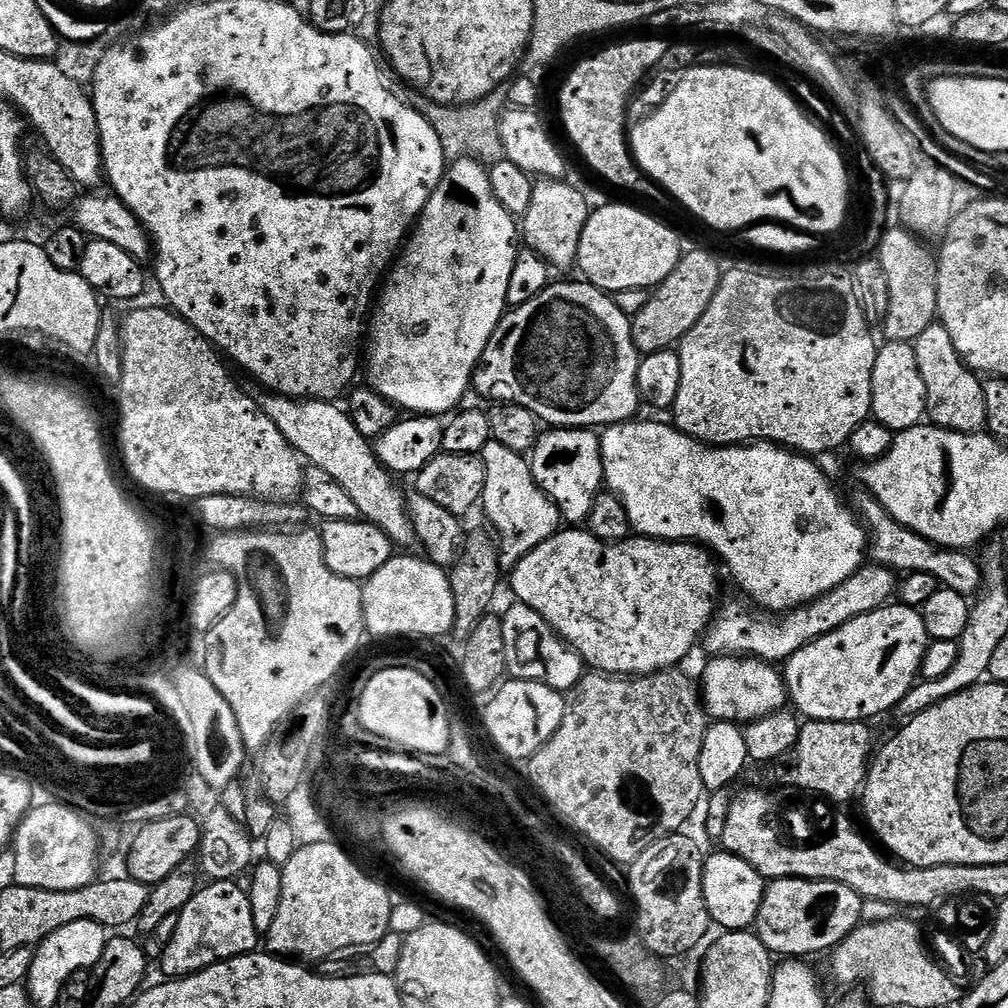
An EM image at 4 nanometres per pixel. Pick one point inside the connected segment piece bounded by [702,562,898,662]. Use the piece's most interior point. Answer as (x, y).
(735, 631)

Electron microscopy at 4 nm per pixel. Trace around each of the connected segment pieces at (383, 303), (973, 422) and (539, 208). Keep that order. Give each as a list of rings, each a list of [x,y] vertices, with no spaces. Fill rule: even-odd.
[[[454,160],[447,165],[443,178],[440,179],[440,185],[432,192],[432,197],[426,202],[423,212],[420,214],[418,223],[415,225],[414,234],[409,235],[406,243],[403,245],[402,251],[399,253],[398,259],[391,265],[390,271],[387,273],[386,279],[382,284],[382,291],[379,293],[378,299],[375,301],[374,307],[370,312],[370,323],[366,328],[366,372],[368,368],[368,380],[367,383],[370,385],[372,391],[378,393],[382,399],[390,401],[390,403],[397,409],[403,410],[408,414],[423,414],[426,416],[434,416],[437,418],[443,417],[443,412],[452,414],[457,411],[465,403],[464,395],[467,394],[468,388],[470,392],[470,385],[473,383],[476,369],[480,367],[486,346],[490,342],[490,338],[494,334],[494,330],[498,326],[498,322],[504,316],[506,309],[508,308],[508,299],[506,298],[506,290],[510,287],[510,274],[514,271],[514,262],[516,261],[516,253],[518,251],[518,224],[513,216],[510,215],[506,210],[502,210],[502,202],[498,202],[498,198],[494,198],[494,192],[490,190],[490,178],[488,177],[488,168],[479,160]]]
[[[934,322],[912,344],[914,354],[918,358],[918,370],[922,373],[922,382],[926,382],[926,398],[928,399],[927,419],[937,428],[949,428],[952,432],[978,432],[985,427],[986,401],[983,397],[984,385],[981,377],[964,364],[964,359],[954,350],[954,342],[950,342],[950,334],[944,325]]]
[[[537,179],[533,183],[530,207],[520,220],[520,234],[525,247],[535,250],[555,271],[575,267],[582,230],[592,213],[592,206],[585,196],[568,183],[566,180]]]

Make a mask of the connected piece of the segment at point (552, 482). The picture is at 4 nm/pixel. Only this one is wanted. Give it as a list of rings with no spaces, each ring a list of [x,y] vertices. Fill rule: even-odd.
[[[552,428],[536,441],[530,463],[538,486],[558,506],[561,521],[568,526],[583,525],[605,487],[600,436],[586,428]]]

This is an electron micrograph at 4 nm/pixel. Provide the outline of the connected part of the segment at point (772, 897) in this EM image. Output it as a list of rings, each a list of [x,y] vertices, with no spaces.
[[[773,880],[765,887],[762,906],[754,931],[768,948],[768,951],[780,958],[812,958],[815,952],[831,953],[847,936],[862,923],[862,906],[865,899],[850,886],[842,882],[829,880]]]

